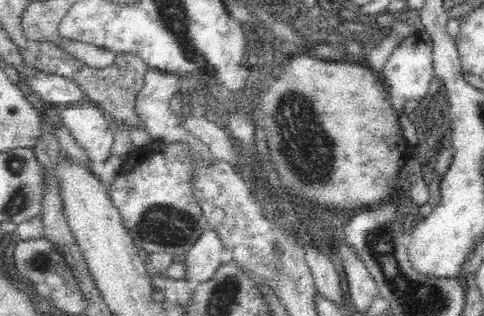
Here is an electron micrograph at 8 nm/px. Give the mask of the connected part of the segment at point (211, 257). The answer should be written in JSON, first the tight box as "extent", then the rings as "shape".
{"extent":[186,228,224,286],"shape":[[[212,228],[205,229],[198,240],[191,246],[186,255],[186,280],[192,286],[210,281],[216,269],[222,264],[224,243],[218,232]]]}

